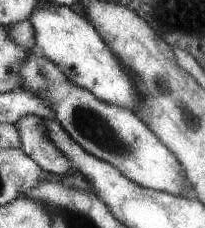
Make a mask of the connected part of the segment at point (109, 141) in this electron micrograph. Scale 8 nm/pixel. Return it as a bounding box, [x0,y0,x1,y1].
[20,50,186,196]

